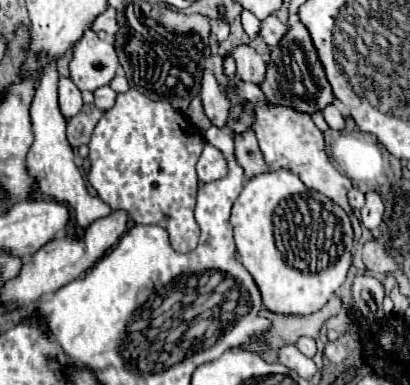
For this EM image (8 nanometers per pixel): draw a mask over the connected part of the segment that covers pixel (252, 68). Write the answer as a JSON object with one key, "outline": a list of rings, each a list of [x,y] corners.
{"outline":[[[240,45],[230,51],[236,59],[236,69],[238,75],[244,83],[256,83],[260,85],[266,77],[266,61],[250,47],[250,45]]]}

